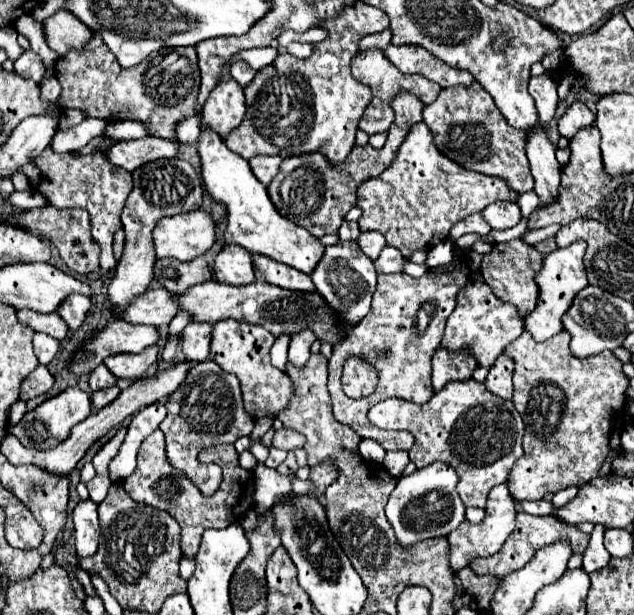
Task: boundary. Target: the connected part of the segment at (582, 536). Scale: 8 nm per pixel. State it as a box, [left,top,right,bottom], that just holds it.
[469,512,589,578]

